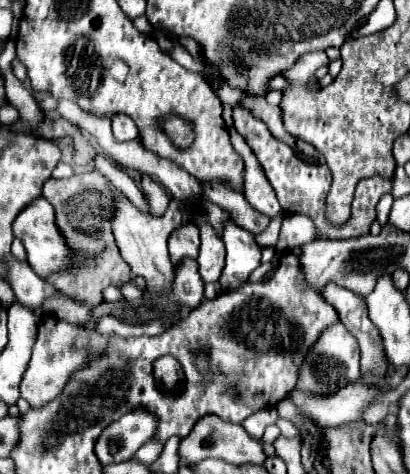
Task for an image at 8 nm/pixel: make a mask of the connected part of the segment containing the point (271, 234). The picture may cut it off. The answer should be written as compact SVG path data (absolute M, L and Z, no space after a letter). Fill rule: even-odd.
M278 216L278 218L274 218L272 222L270 222L270 226L262 232L262 234L258 234L256 236L256 242L258 242L258 246L262 246L262 248L266 248L266 246L276 246L276 242L278 242L278 230L280 230L280 224L282 224L282 216Z

